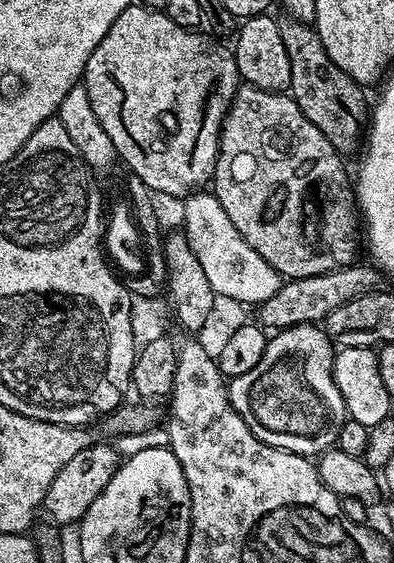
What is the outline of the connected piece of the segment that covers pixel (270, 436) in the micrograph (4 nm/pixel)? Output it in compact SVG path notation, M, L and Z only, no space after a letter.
M298 324L276 331L268 339L265 354L261 354L261 362L257 362L257 366L253 366L249 374L230 377L227 395L231 398L231 405L261 442L308 458L318 457L338 441L343 421L348 419L341 390L337 390L337 382L331 376L335 354L331 339L319 324Z

